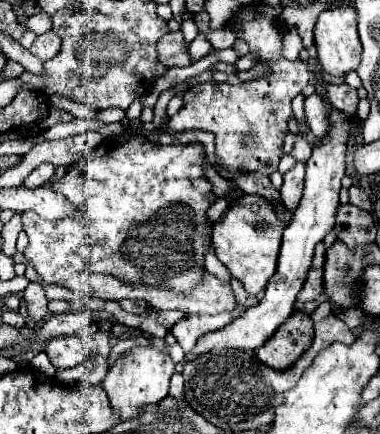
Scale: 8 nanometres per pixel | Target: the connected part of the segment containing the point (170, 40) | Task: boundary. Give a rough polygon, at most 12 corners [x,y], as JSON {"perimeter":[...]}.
{"perimeter":[[182,31],[158,41],[166,67],[186,67],[192,55]]}

